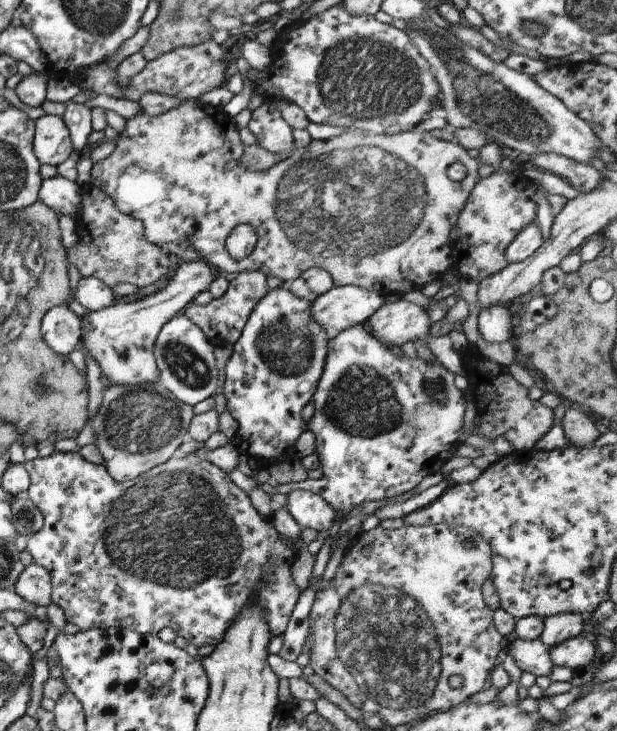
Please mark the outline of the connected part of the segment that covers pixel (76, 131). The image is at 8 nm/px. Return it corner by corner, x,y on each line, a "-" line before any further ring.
67,101
65,104
62,119
69,131
70,146
72,150
80,151
83,146
88,145
87,136
92,131
90,110
83,104
72,101

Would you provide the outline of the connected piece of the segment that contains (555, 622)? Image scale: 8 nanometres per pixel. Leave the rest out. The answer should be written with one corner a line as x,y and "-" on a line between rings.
557,613
544,617
539,640
549,648
568,638
582,634
586,618
585,614
579,613

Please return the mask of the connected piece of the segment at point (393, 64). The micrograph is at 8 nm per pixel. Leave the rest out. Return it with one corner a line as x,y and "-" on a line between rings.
341,2
321,14
313,15
308,21
284,23
282,30
288,40
281,44
281,48
273,50
273,64
262,72
250,67
247,73
250,82
243,81
241,92
233,95
229,103
221,108
227,116
233,118
246,108
251,93
257,91
269,101
281,97
294,102
303,110
309,123
365,131
373,135
394,135
411,131
420,121
429,118
435,102
441,107
438,82
406,32
378,22
373,15
350,15

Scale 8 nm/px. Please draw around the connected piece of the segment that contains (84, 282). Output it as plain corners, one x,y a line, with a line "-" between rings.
81,277
77,282
75,300
80,302
87,311
96,311
115,302
111,287
93,277

